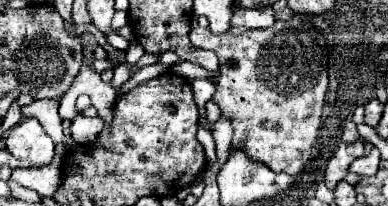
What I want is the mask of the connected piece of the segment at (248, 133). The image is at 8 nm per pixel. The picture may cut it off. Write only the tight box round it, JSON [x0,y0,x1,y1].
[189,16,327,176]

